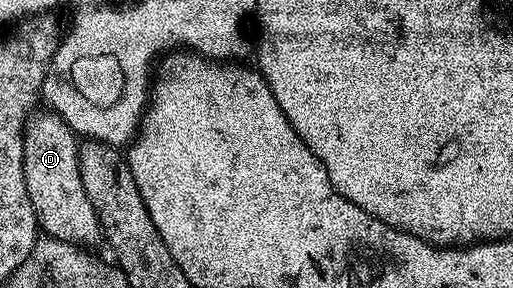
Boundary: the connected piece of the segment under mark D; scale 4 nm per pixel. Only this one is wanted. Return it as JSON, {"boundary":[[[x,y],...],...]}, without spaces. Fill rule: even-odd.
{"boundary":[[[53,111],[35,112],[26,122],[22,135],[22,166],[24,183],[28,187],[28,199],[32,199],[38,228],[47,237],[67,241],[69,245],[94,247],[103,240],[88,194],[84,192],[84,179],[80,179],[78,166],[79,138]]]}

